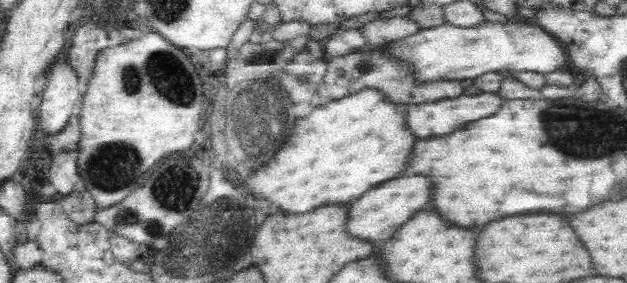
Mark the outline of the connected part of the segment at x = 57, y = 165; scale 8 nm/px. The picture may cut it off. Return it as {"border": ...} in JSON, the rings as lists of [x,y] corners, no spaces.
{"border":[[[66,148],[52,155],[49,169],[49,181],[64,192],[64,195],[76,189],[74,185],[80,181],[78,173],[79,149]]]}

